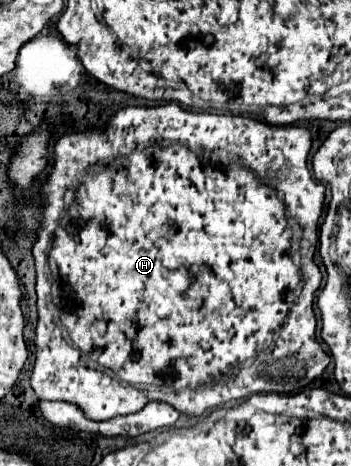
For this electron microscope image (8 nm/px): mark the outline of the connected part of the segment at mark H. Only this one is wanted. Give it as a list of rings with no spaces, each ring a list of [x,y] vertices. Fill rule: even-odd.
[[[175,102],[163,104],[163,106],[151,106],[151,108],[145,108],[145,106],[129,106],[129,108],[123,108],[123,110],[119,110],[119,112],[111,118],[109,128],[107,128],[105,134],[97,134],[97,132],[69,132],[69,134],[61,136],[59,142],[55,144],[55,166],[53,166],[53,170],[51,170],[47,182],[41,186],[43,194],[45,194],[45,220],[43,220],[41,230],[37,232],[39,238],[37,238],[35,246],[33,246],[33,256],[35,256],[35,266],[37,266],[37,308],[39,308],[39,324],[37,324],[37,338],[35,338],[35,344],[37,344],[37,360],[35,360],[35,368],[33,368],[33,376],[31,376],[31,386],[33,386],[35,394],[37,394],[41,400],[65,400],[65,402],[77,404],[77,406],[85,412],[85,416],[91,418],[91,420],[109,420],[109,418],[113,418],[113,416],[133,414],[133,412],[139,412],[139,410],[141,410],[147,402],[151,402],[151,400],[161,400],[161,402],[171,404],[173,408],[177,408],[177,410],[183,412],[183,414],[199,416],[199,414],[203,414],[205,410],[213,410],[213,408],[217,408],[217,406],[223,406],[223,404],[229,402],[229,400],[247,398],[247,396],[251,396],[251,394],[269,394],[269,392],[289,394],[289,392],[299,392],[299,390],[303,390],[307,384],[311,384],[315,378],[319,378],[319,376],[323,374],[323,370],[327,368],[327,364],[329,364],[329,354],[323,350],[323,346],[321,346],[321,344],[317,342],[317,338],[315,338],[313,298],[315,298],[315,292],[317,292],[317,288],[319,288],[319,284],[321,284],[321,272],[319,272],[319,268],[317,268],[315,262],[313,262],[313,254],[315,254],[317,240],[319,240],[319,236],[317,236],[317,224],[319,224],[319,214],[321,214],[321,210],[323,210],[325,186],[319,184],[319,182],[315,182],[315,180],[311,178],[309,170],[307,170],[307,154],[309,154],[309,148],[311,148],[311,136],[309,136],[309,132],[307,132],[305,128],[301,128],[301,126],[271,126],[271,124],[263,122],[261,118],[251,118],[251,116],[245,116],[245,114],[193,112],[193,110],[179,108],[179,104],[175,104]],[[283,202],[285,202],[287,212],[291,212],[291,216],[295,218],[295,222],[301,226],[301,238],[299,238],[299,252],[301,252],[299,270],[301,270],[301,272],[297,272],[297,266],[295,266],[293,260],[289,258],[291,236],[293,236],[293,232],[291,232],[291,226],[289,226],[289,222],[287,222],[287,212],[285,212],[285,208],[283,208]],[[51,272],[53,272],[53,278],[55,278],[55,284],[53,284],[53,300],[55,300],[55,304],[57,304],[59,310],[61,310],[61,326],[69,330],[71,344],[73,344],[75,348],[81,348],[81,354],[83,354],[83,358],[85,358],[89,364],[103,366],[103,368],[115,372],[117,378],[115,378],[115,376],[109,376],[109,372],[103,372],[103,370],[99,370],[99,368],[87,368],[87,364],[83,364],[83,360],[79,360],[79,352],[75,352],[75,348],[71,348],[71,344],[67,344],[67,342],[63,340],[63,332],[59,332],[59,324],[55,324],[55,320],[51,320]],[[299,282],[303,282],[303,290],[301,290],[301,296],[295,298],[295,296],[291,294],[291,290],[293,290]],[[225,376],[229,376],[227,382],[215,382],[215,380],[223,380]],[[149,384],[159,384],[159,386],[147,388]]]

